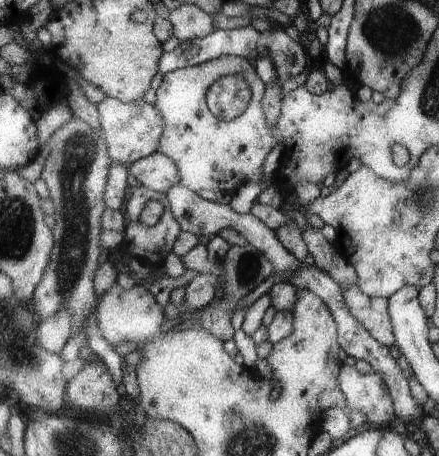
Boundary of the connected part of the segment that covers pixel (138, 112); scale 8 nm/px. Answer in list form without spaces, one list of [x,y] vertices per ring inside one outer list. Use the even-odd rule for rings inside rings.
[[[107,96],[97,106],[100,110],[100,125],[107,137],[109,154],[114,162],[123,163],[129,169],[138,159],[159,151],[165,121],[154,104],[143,100],[126,103]]]

